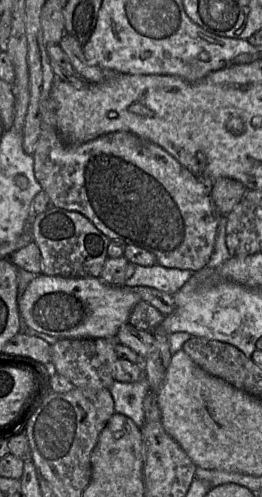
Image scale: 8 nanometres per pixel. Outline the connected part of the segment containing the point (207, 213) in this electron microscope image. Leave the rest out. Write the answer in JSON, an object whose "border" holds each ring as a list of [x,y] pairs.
{"border":[[[49,96],[46,107],[44,108],[41,134],[33,158],[35,176],[42,186],[42,191],[47,193],[55,207],[81,213],[111,240],[121,240],[128,245],[135,245],[146,249],[155,255],[157,264],[163,267],[195,272],[207,265],[214,250],[220,220],[223,218],[223,215],[220,214],[212,199],[214,180],[208,177],[194,175],[161,146],[125,131],[107,133],[82,144],[67,144],[62,140],[57,131],[54,101]]]}

